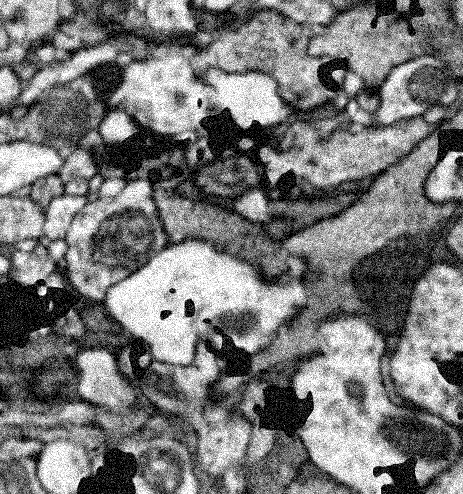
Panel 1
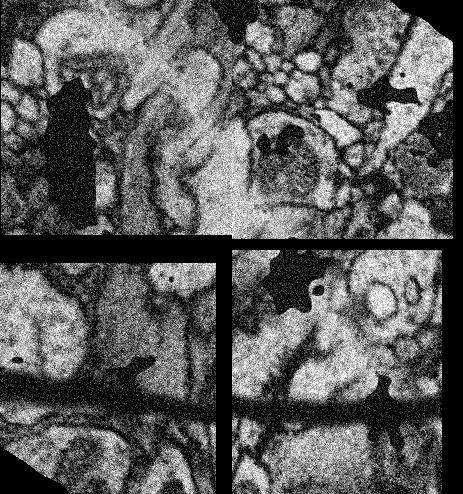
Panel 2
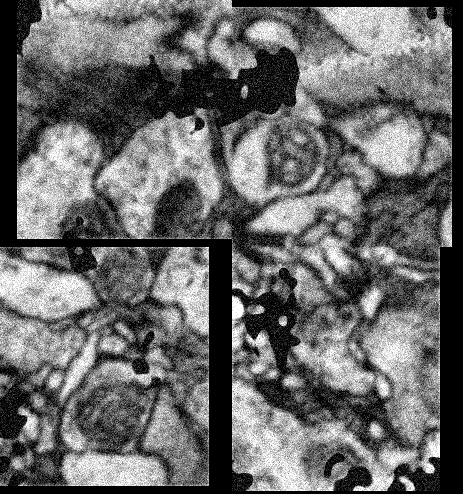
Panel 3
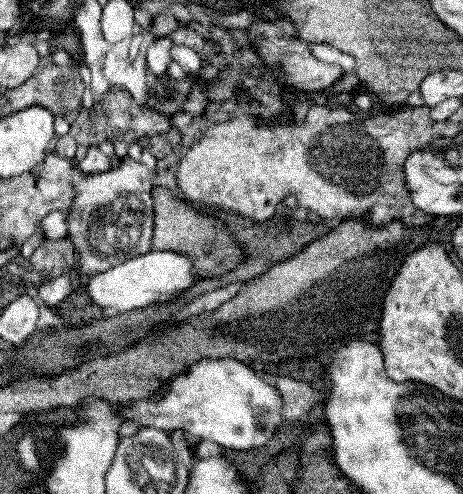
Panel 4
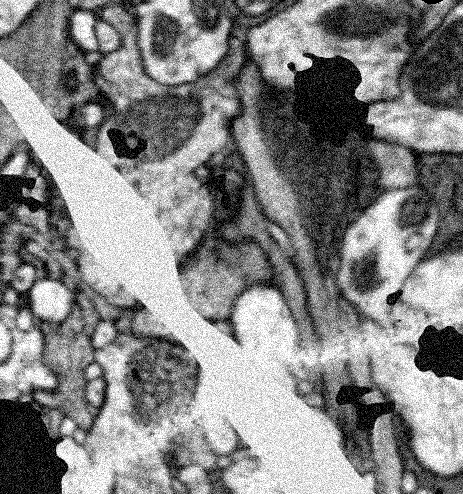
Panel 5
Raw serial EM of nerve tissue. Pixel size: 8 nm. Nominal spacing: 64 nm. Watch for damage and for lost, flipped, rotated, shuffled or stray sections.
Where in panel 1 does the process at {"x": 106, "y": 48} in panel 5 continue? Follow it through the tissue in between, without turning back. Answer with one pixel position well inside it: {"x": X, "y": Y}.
{"x": 435, "y": 115}

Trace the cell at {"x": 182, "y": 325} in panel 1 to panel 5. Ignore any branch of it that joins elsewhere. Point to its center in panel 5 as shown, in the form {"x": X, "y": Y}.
{"x": 264, "y": 317}

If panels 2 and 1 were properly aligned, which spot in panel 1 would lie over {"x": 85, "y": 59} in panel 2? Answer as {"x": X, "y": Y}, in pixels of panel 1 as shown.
{"x": 153, "y": 486}

